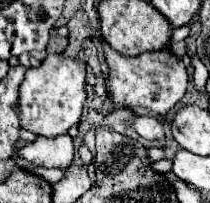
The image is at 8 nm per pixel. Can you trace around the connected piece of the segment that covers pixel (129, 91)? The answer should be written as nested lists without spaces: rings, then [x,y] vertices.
[[[108,44],[104,46],[106,62],[110,68],[110,78],[106,80],[108,94],[114,98],[116,106],[144,106],[154,110],[156,114],[166,114],[186,92],[188,86],[188,74],[182,64],[182,60],[168,50],[164,52],[146,52],[142,56],[122,56],[120,52],[114,52]]]

